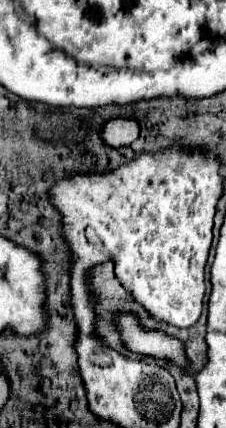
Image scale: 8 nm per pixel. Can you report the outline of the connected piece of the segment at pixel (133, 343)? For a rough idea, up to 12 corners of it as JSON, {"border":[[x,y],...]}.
{"border":[[124,314],[118,326],[132,352],[185,365],[183,343],[146,332]]}

